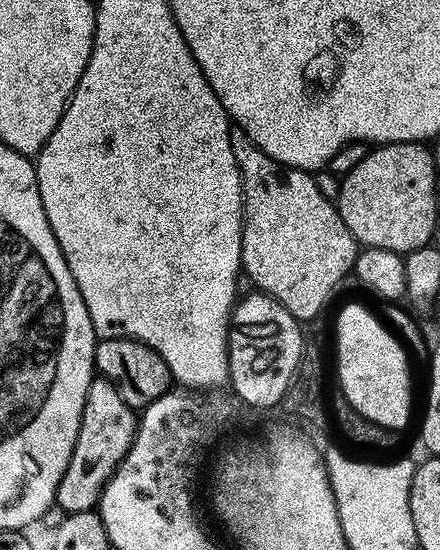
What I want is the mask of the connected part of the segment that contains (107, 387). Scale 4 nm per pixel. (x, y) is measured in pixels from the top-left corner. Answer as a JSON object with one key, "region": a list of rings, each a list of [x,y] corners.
{"region":[[[94,377],[87,389],[87,401],[83,405],[83,417],[79,433],[75,437],[75,449],[71,461],[57,486],[56,506],[68,514],[92,511],[101,502],[101,491],[106,481],[117,472],[125,454],[131,449],[137,432],[138,416],[134,408],[119,397],[119,389],[110,379]]]}

